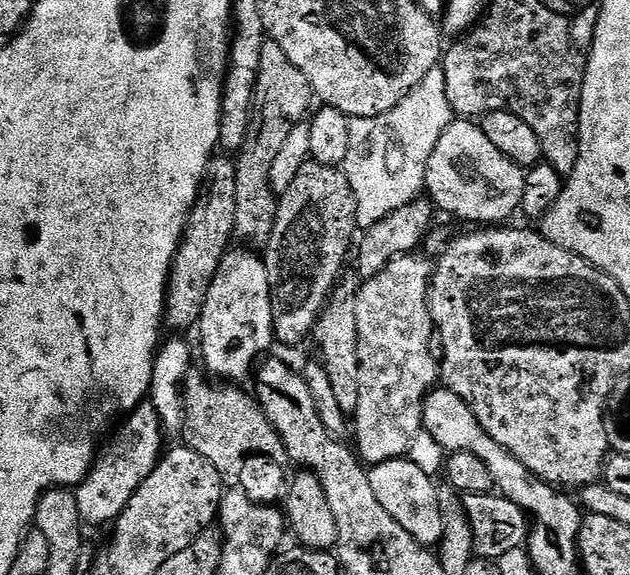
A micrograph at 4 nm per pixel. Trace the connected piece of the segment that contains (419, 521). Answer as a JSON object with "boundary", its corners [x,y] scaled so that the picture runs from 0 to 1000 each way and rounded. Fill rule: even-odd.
{"boundary":[[[646,795],[622,798],[613,805],[600,805],[586,819],[589,850],[595,864],[602,864],[602,878],[659,934],[671,950],[683,955],[692,953],[700,943],[705,927],[705,910],[698,892],[697,864],[694,863],[695,842],[665,809],[659,809]]]}

